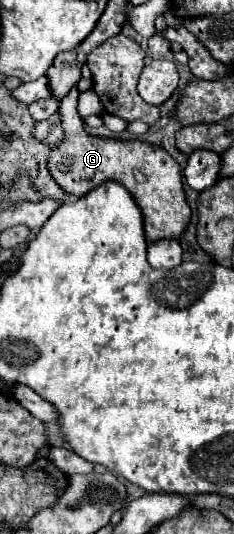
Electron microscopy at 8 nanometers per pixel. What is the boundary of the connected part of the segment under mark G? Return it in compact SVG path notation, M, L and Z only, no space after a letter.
M73 86L71 92L61 98L59 112L65 128L65 140L61 142L61 148L51 152L49 158L49 170L53 178L61 184L61 188L67 194L75 196L87 194L105 180L115 180L123 184L139 204L145 220L145 236L149 242L159 242L165 238L181 240L191 220L191 208L185 200L179 172L181 166L177 164L177 160L173 160L165 148L149 142L89 136L83 130L83 120L77 114L77 98L79 98L77 86Z

